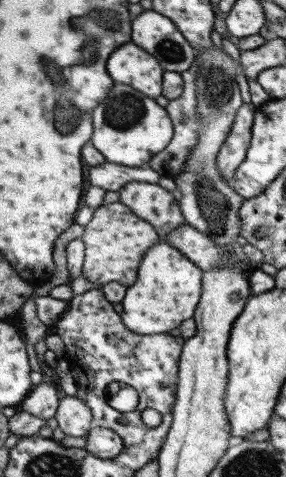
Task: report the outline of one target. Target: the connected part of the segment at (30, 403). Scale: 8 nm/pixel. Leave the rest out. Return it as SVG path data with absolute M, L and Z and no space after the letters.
M41 381L22 400L18 409L48 420L55 416L62 395L58 384Z

